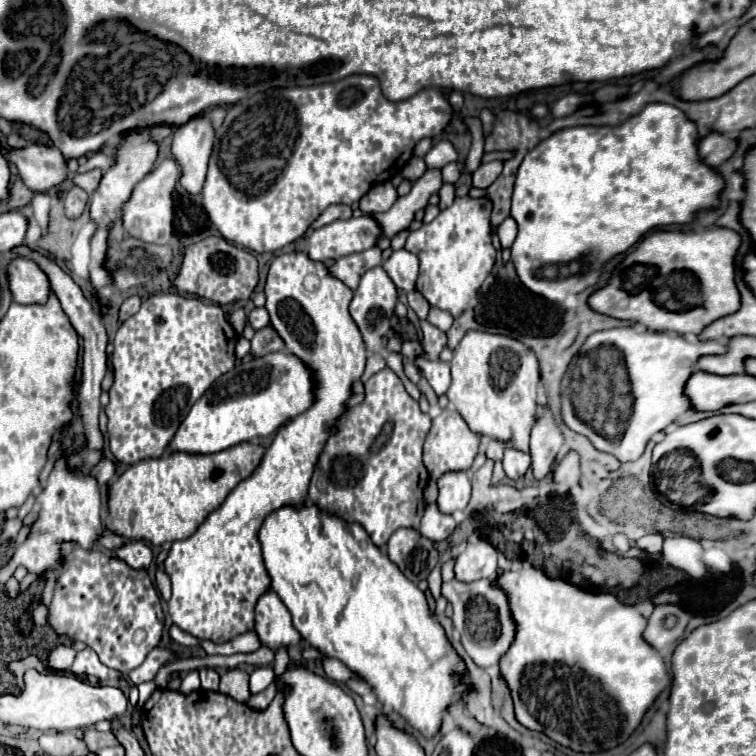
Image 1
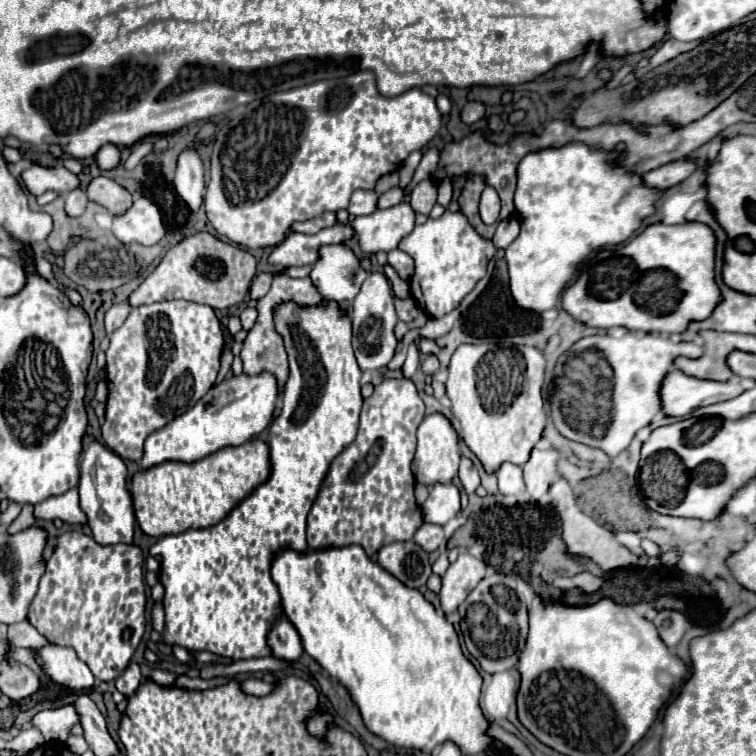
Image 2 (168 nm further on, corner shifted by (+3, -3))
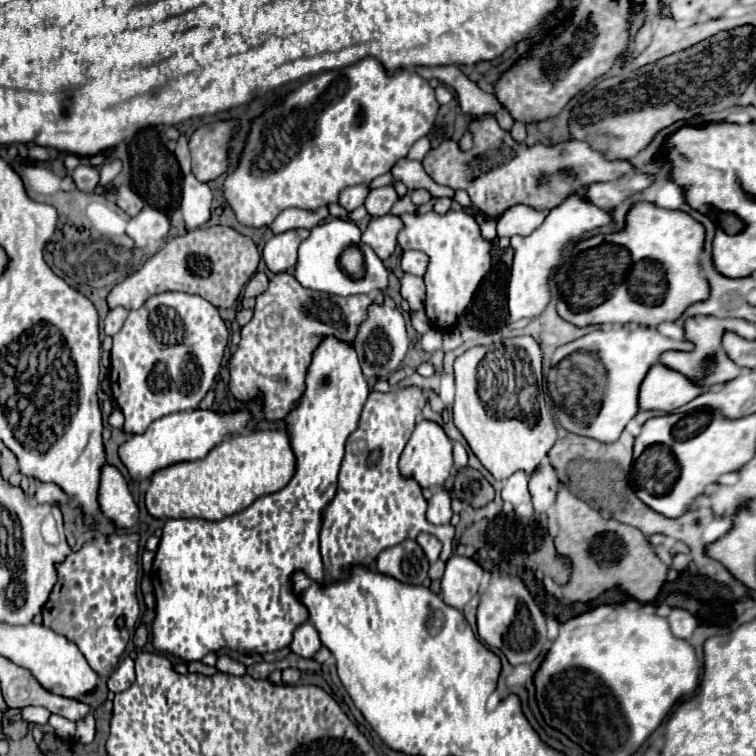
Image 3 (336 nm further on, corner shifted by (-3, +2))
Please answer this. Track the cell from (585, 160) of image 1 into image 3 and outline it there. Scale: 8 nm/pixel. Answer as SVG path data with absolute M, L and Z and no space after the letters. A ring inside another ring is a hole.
M573 194L563 204L555 206L549 212L549 216L545 218L545 222L531 236L527 236L527 238L513 236L510 239L510 246L515 248L515 260L513 260L513 270L511 270L511 280L509 280L507 292L509 318L521 320L521 318L539 316L539 312L543 312L543 308L551 300L547 280L549 280L551 270L561 264L567 242L571 244L571 242L583 238L585 232L605 226L605 224L611 224L611 216L605 210L595 208L593 204L585 202L581 194Z

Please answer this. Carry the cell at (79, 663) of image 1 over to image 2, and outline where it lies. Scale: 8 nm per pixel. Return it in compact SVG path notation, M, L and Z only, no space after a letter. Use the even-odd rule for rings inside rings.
M47 645L39 649L37 661L45 667L45 675L61 687L81 691L91 689L95 683L91 669L69 647Z

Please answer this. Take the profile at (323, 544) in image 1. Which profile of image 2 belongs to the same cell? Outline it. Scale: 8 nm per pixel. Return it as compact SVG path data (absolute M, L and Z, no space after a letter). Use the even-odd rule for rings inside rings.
M361 545L279 551L271 563L271 577L279 587L285 617L301 635L303 649L349 689L371 733L395 747L411 747L425 753L431 753L443 741L457 743L469 755L487 749L491 739L485 735L487 721L479 709L481 675L461 653L453 625L437 615L417 589L405 587L389 571L371 561Z

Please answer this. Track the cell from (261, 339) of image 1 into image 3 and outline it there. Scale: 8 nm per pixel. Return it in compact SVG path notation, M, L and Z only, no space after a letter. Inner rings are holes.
M275 274L263 294L257 296L257 304L253 308L253 318L241 328L241 342L231 358L229 364L229 392L241 400L261 400L263 402L263 414L267 422L283 420L293 408L299 406L299 400L305 392L305 376L307 368L311 364L311 356L317 350L317 346L329 338L335 336L341 342L347 342L353 346L359 326L367 320L367 310L371 306L369 296L331 296L325 292L315 292L303 288L291 274Z

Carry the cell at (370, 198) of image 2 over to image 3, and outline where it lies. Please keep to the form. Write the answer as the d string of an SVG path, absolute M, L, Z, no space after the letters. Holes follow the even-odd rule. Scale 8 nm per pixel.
M365 184L345 188L343 192L339 192L339 202L337 202L337 204L339 204L341 208L345 208L347 212L353 212L357 206L363 204L367 192L369 192L369 186L365 186Z

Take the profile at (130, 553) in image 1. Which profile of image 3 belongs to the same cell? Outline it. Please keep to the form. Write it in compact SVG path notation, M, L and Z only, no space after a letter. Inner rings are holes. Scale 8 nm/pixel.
M109 464L103 466L103 480L99 488L99 506L105 516L111 516L119 526L131 528L137 522L139 510L129 492L127 480Z

